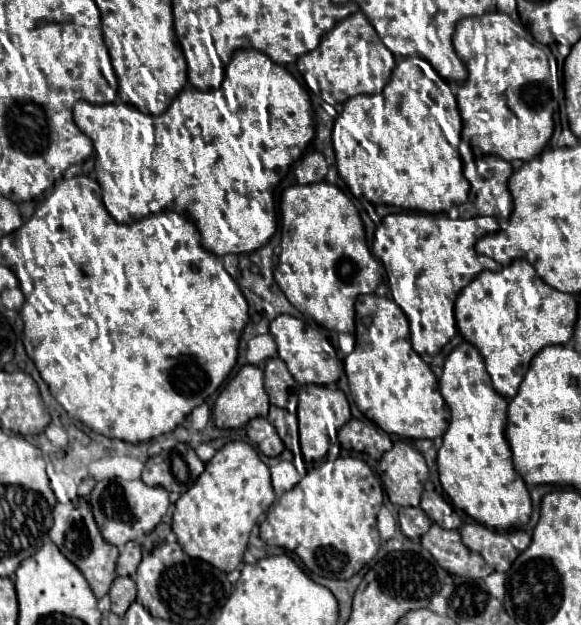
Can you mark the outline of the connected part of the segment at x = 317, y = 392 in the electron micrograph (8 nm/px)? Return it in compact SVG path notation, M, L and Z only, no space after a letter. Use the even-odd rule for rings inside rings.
M308 384L300 388L300 396L298 396L298 422L300 422L300 448L304 454L306 462L314 462L326 456L328 448L333 443L332 438L337 438L340 428L350 420L350 404L344 396L342 390L332 390L328 386L318 386L318 384Z

